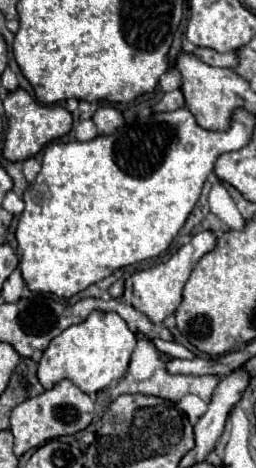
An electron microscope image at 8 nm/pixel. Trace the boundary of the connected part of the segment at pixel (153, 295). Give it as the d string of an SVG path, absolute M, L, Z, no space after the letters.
M200 231L192 237L190 243L180 247L166 263L156 265L146 271L138 271L132 275L132 307L144 313L152 323L162 323L168 315L176 311L176 307L182 301L182 287L190 277L190 271L194 265L216 247L216 237L212 231Z

